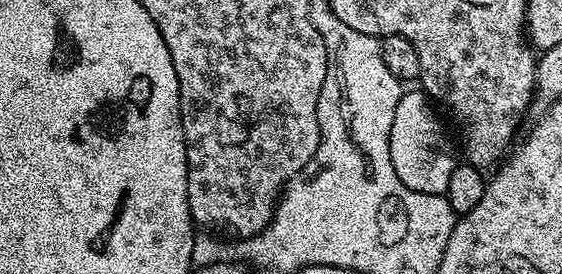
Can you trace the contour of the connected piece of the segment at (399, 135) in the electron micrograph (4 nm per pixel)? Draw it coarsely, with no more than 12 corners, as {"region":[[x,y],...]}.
{"region":[[423,89],[401,93],[390,158],[407,189],[447,193],[458,162]]}

